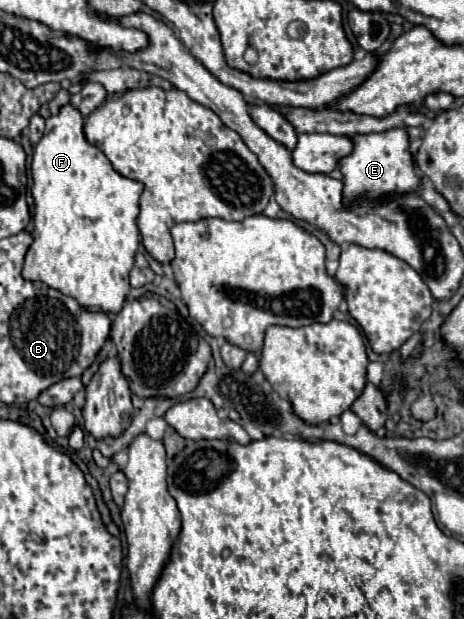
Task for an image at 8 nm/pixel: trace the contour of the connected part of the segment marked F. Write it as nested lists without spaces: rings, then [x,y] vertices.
[[[71,105],[61,107],[59,115],[45,121],[45,133],[33,149],[31,163],[31,195],[33,195],[33,243],[25,255],[23,279],[41,281],[51,289],[61,291],[77,299],[85,311],[93,313],[119,313],[129,285],[129,273],[135,263],[135,253],[139,247],[139,193],[143,185],[121,177],[109,163],[109,159],[83,135],[83,117],[71,109]]]

